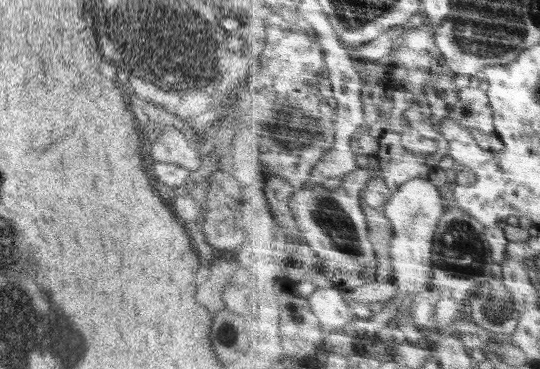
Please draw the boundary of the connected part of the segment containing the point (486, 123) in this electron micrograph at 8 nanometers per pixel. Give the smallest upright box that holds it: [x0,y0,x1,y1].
[449,87,496,137]

